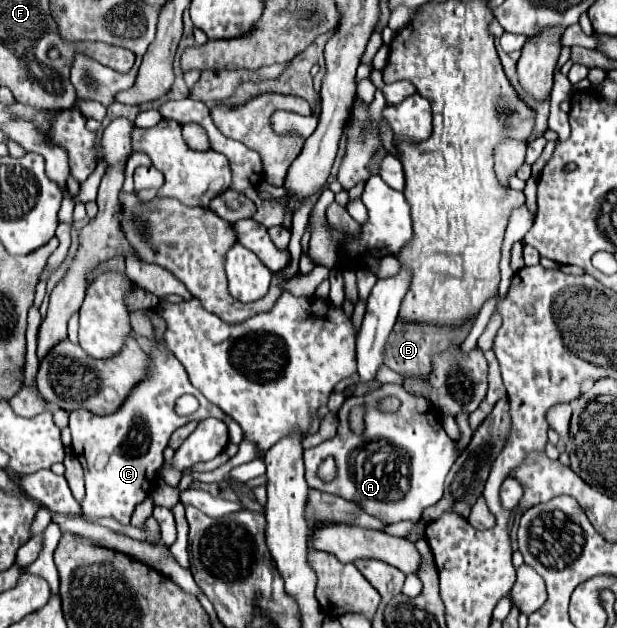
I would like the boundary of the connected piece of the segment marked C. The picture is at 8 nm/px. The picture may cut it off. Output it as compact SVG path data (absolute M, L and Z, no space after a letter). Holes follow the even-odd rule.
M145 310L145 314L149 316L155 330L153 348L147 354L149 374L139 384L133 386L125 402L113 414L97 416L85 408L71 412L69 420L69 430L73 436L71 448L83 466L85 488L87 488L87 496L81 502L81 510L91 520L115 518L121 524L129 524L135 506L141 504L145 496L151 492L155 474L163 464L163 450L167 448L171 434L183 424L213 416L227 424L229 440L233 444L239 444L243 440L241 426L219 406L209 402L197 388L193 388L183 364L165 348L163 342L165 320L157 314L157 310ZM183 394L193 394L199 400L199 410L185 418L177 418L173 408L175 400Z

